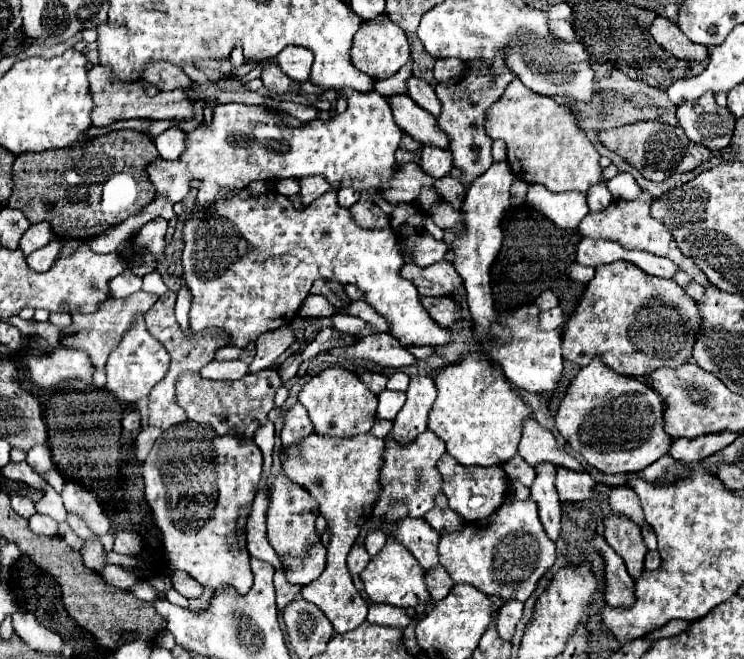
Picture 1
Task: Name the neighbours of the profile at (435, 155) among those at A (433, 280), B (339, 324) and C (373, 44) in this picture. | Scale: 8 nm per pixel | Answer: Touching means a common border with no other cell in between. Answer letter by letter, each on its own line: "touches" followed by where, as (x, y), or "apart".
A: apart
B: apart
C: apart

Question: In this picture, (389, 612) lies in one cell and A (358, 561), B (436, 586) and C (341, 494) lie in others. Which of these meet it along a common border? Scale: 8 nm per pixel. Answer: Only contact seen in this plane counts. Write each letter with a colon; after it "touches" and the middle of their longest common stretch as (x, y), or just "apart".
A: apart
B: apart
C: touches (367, 612)

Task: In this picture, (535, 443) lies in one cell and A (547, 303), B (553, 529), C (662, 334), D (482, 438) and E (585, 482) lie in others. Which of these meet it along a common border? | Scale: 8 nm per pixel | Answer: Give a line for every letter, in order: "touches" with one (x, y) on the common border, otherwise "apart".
A: apart
B: touches (547, 461)
C: apart
D: touches (521, 432)
E: touches (571, 469)

